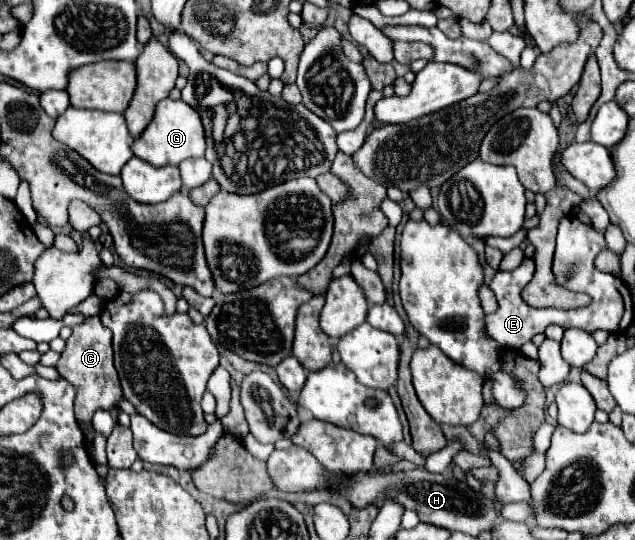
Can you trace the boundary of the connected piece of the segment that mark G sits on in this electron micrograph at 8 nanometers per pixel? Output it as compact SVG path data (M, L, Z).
M163 99L155 107L155 115L151 123L147 125L147 131L139 135L139 139L133 141L131 151L151 163L151 165L179 165L183 159L189 157L203 157L205 153L205 135L203 135L203 125L193 107L189 107L183 101L171 101Z

